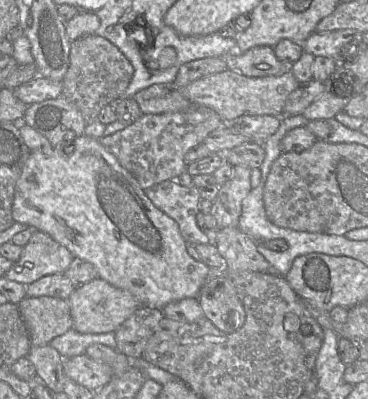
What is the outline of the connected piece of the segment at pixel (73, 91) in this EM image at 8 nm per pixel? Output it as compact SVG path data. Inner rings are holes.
M89 34L71 41L70 64L62 81L62 96L81 112L86 125L98 119L101 109L114 103L128 88L134 67L126 56L106 38Z

